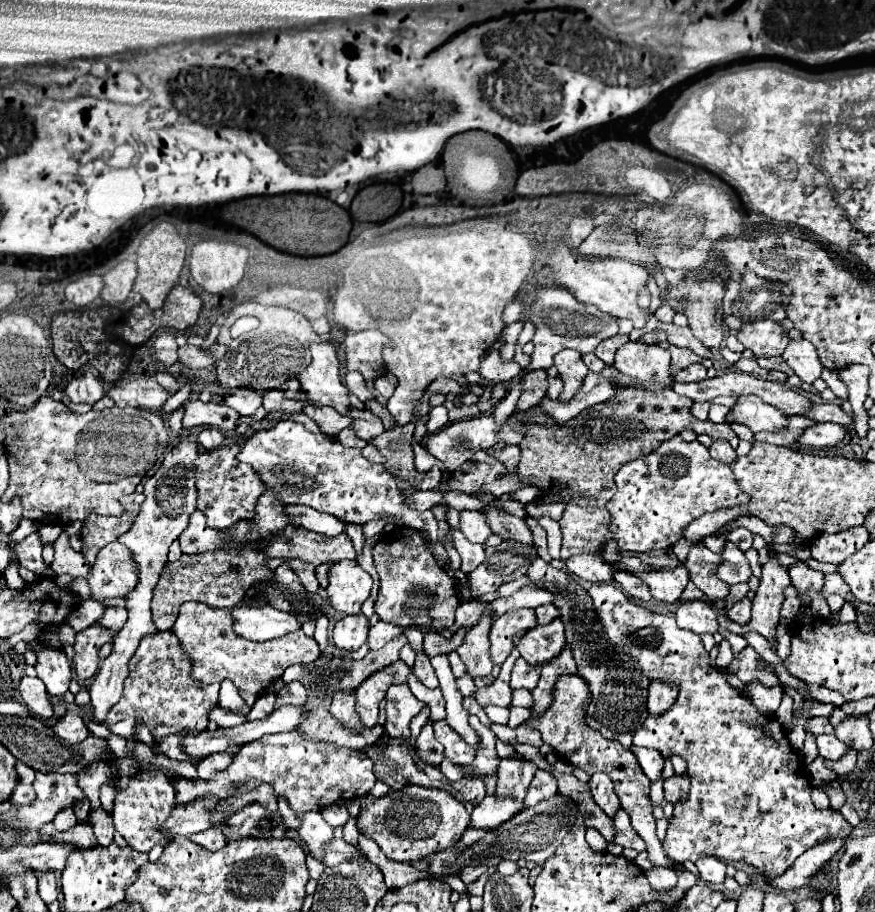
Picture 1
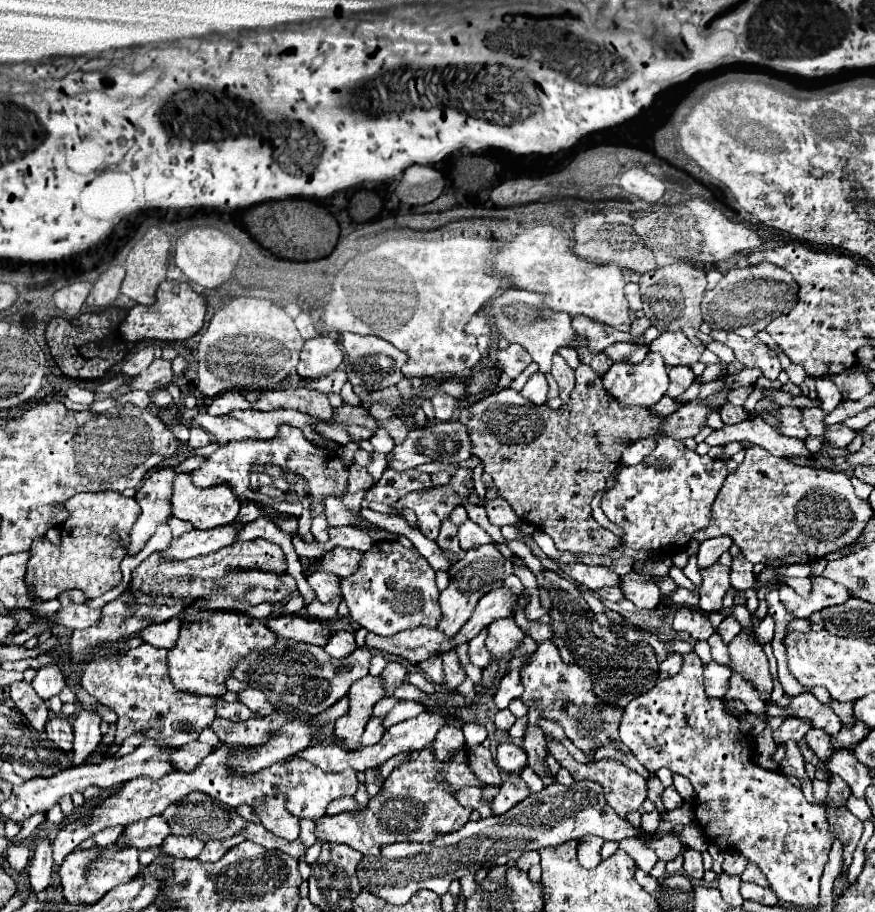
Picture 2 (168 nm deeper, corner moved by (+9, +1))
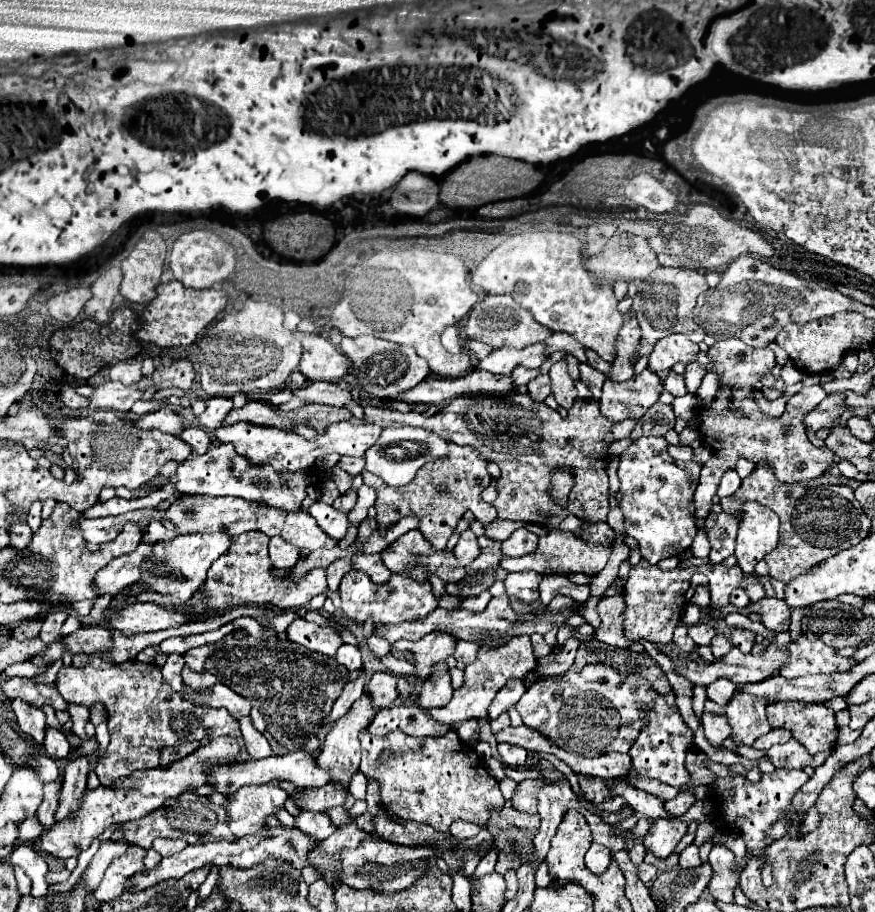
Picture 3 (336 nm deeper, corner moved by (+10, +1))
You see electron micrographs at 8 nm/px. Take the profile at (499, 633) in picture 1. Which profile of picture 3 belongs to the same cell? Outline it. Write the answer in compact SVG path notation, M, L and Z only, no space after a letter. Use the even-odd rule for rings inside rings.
M457 641L457 649L455 649L455 659L463 661L465 665L473 663L477 659L479 653L479 645L473 641Z

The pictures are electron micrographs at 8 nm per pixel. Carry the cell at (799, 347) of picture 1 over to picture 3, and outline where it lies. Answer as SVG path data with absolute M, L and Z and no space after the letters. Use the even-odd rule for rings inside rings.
M787 363L781 371L781 379L787 383L787 385L793 385L793 383L799 383L803 379L803 373L797 371L797 367L793 367L793 363Z

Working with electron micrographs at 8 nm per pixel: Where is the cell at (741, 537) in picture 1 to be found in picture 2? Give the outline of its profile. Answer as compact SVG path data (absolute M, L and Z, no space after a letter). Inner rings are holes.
M726 535L724 537L714 537L714 539L702 541L700 543L700 549L698 549L698 555L696 555L698 569L702 571L704 567L714 565L720 559L720 555L732 547L732 543L734 541L730 537L726 537Z

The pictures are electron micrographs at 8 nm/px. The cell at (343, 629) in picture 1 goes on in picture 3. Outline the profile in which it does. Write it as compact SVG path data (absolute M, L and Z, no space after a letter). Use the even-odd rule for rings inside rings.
M341 645L337 649L337 663L345 665L349 671L355 671L355 669L361 669L361 651L355 647L355 645Z

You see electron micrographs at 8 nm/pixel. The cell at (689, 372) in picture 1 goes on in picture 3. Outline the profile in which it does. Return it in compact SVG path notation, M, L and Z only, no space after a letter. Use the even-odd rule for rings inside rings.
M669 371L669 373L665 375L665 389L667 389L673 397L677 397L677 395L685 395L685 393L687 393L685 377L679 375L679 373L675 373L675 371Z

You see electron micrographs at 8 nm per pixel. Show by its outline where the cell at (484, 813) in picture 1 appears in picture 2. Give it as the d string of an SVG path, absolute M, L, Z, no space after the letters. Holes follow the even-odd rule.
M506 775L506 779L500 785L498 797L492 801L492 809L496 815L502 815L508 809L512 809L516 803L526 799L528 795L530 795L528 785L522 781L520 775Z

